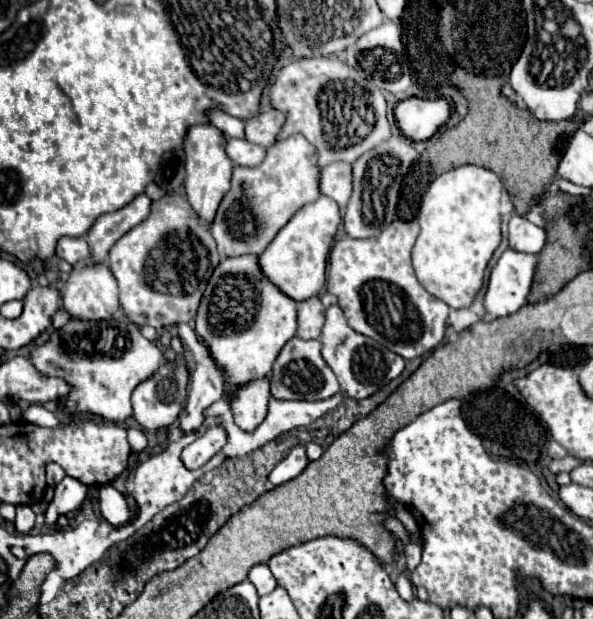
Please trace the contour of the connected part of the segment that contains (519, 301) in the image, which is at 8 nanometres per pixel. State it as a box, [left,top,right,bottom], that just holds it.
[484,250,538,318]

